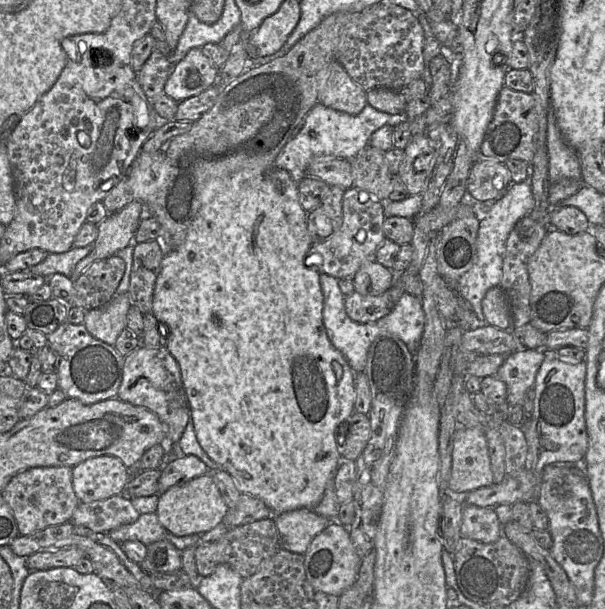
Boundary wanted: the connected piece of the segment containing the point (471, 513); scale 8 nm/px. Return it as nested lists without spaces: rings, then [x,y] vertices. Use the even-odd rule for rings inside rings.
[[[464,503],[461,535],[483,543],[496,542],[503,535],[494,507],[480,507]]]

